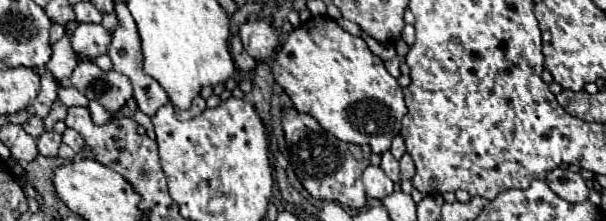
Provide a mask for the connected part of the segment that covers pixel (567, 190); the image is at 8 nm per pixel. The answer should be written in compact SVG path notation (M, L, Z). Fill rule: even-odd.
M555 168L547 174L545 182L549 188L563 200L567 202L585 202L589 198L589 188L581 174L565 170L565 168Z

